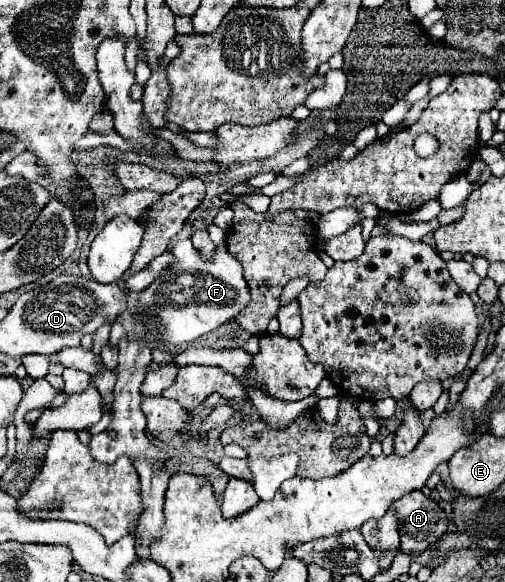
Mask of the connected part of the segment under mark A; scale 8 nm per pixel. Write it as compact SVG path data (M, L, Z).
M422 491L408 493L406 497L402 497L402 501L394 501L392 509L398 517L402 553L426 551L430 543L446 533L446 513Z

